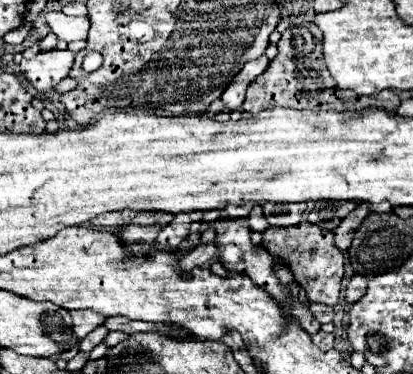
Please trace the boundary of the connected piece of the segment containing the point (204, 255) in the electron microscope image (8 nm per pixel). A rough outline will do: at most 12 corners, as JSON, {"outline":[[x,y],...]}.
{"outline":[[213,242],[197,244],[181,258],[181,268],[203,266],[217,256]]}

